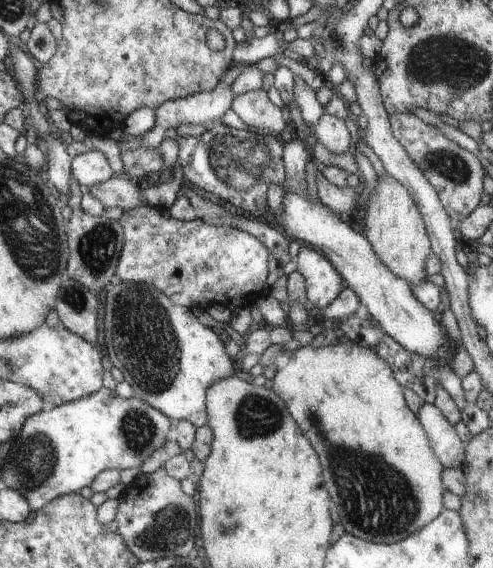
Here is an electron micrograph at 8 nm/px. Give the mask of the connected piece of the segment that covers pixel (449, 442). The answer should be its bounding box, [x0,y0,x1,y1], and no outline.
[417,403,466,469]

